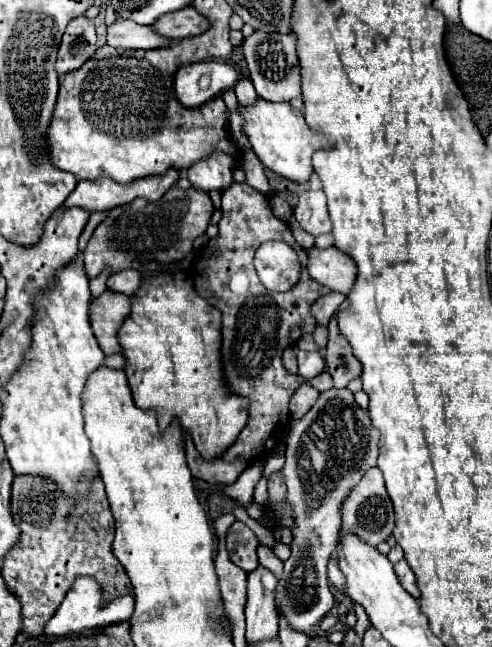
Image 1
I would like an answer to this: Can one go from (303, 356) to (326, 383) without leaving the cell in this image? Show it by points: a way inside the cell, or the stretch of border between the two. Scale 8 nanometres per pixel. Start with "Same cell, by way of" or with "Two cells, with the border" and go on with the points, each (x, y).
Two cells, with the border (307, 381), (313, 379), (314, 377), (317, 377), (326, 368)

